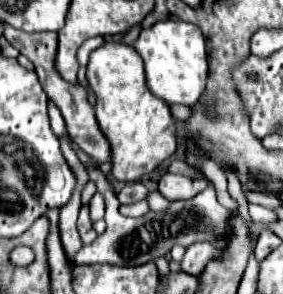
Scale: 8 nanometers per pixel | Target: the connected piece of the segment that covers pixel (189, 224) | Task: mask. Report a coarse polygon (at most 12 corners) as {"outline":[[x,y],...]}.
{"outline":[[100,170],[106,230],[74,264],[140,266],[172,246],[218,244],[230,210],[216,190],[126,218]]}

